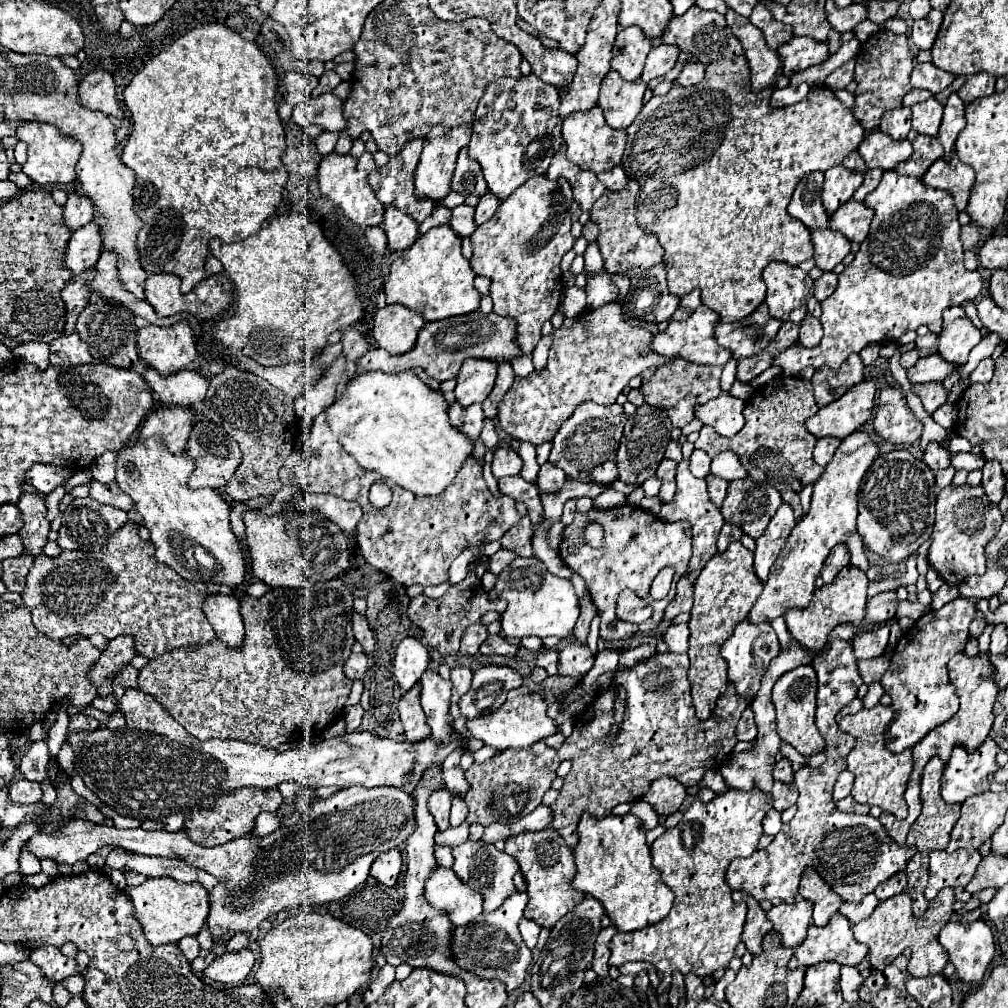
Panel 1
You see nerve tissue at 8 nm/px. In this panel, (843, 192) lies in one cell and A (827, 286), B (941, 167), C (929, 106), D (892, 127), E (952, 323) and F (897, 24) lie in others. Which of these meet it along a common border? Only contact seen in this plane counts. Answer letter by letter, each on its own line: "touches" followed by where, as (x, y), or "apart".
A: apart
B: apart
C: apart
D: apart
E: apart
F: apart

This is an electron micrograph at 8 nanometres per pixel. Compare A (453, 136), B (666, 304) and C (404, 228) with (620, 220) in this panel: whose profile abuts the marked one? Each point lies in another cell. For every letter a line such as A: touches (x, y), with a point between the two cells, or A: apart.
A: apart
B: touches (645, 270)
C: apart

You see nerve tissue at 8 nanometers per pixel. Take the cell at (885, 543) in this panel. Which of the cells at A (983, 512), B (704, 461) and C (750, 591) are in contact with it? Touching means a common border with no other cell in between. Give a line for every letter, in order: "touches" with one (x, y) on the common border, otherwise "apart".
A: touches (935, 513)
B: apart
C: apart

